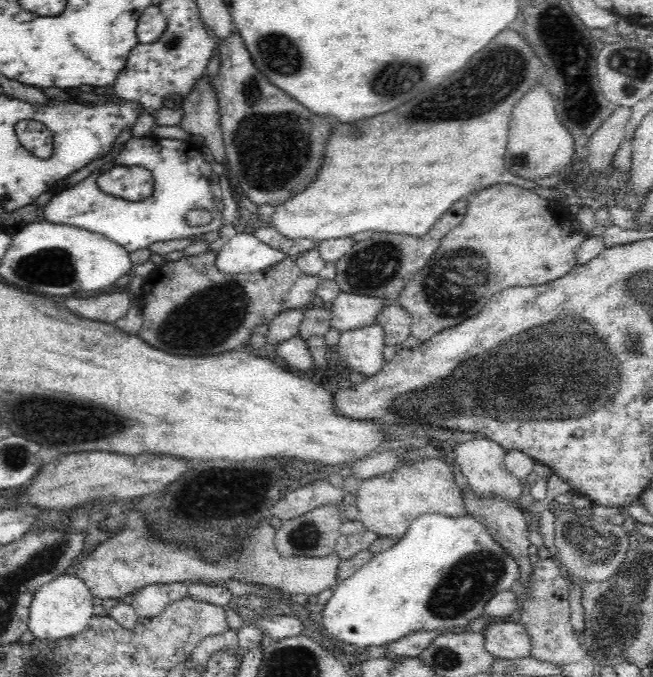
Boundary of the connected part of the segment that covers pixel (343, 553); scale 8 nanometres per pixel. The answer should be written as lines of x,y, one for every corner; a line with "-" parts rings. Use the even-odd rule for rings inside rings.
343,520
340,526
340,536
334,546
334,553
340,560
354,556
358,551
366,551
377,539
377,534
366,530
360,520

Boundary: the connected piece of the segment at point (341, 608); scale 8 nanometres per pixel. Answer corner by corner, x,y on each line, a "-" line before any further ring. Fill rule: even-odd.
438,513
422,514
422,516
415,518
410,523
404,536
398,539
398,542
393,547
373,555
370,562
367,562
362,568
355,571
353,575
350,575
347,579
338,582
334,586
332,596
330,596
330,599
324,604
324,608
321,610
320,624
322,626
320,628
324,628
332,638
344,642
344,645
354,644
354,646
358,646
360,651
363,651
367,646
385,646
386,644
390,644
390,642
396,642
400,638
414,633
416,630
432,632
432,630
446,629
449,631
456,628
463,628
466,624
474,622
476,618
480,618
482,614
485,614
486,603
495,594
510,590
510,586
518,580
518,577
519,570
514,559
488,534
487,528
477,518
474,518
472,514
460,515
458,518

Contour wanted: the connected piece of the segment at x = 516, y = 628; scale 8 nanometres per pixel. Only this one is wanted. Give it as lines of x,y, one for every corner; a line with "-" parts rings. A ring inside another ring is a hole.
514,618
494,623
482,633
486,650
496,659
514,660
531,655
530,633

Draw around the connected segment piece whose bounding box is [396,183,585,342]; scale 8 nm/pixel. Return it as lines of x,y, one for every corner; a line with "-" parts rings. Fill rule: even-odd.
498,183
478,194
471,194
468,203
462,223
444,236
430,263
402,285
402,292
396,300
411,316
411,336
422,342
441,330
458,326
472,318
496,292
504,288
544,285
562,278
578,266
575,252
585,238
578,232
573,222
574,216
558,202
544,200
533,190
518,185

